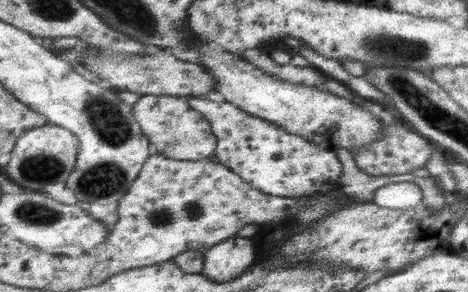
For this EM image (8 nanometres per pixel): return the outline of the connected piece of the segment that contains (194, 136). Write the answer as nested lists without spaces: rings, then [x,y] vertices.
[[[141,95],[131,111],[142,133],[148,137],[153,150],[173,160],[200,161],[214,154],[217,139],[210,123],[197,110],[190,108],[188,95]]]

